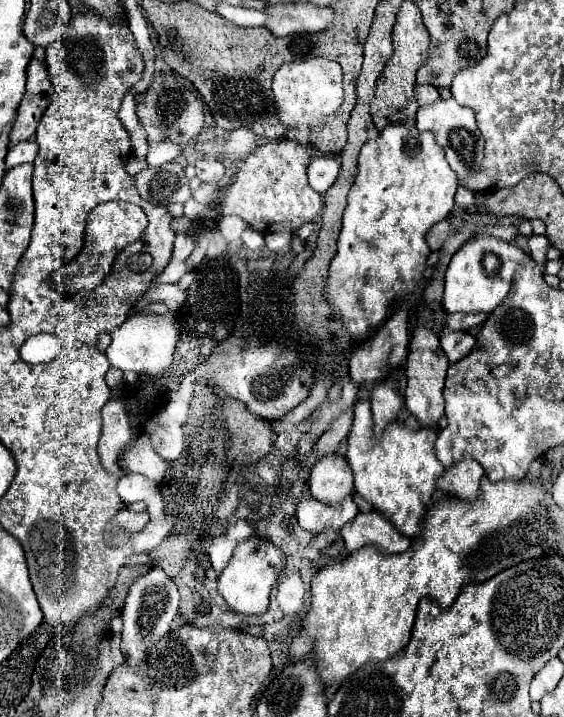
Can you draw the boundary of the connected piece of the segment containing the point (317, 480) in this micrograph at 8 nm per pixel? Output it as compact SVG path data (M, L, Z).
M338 454L318 460L310 470L308 486L316 500L330 506L338 504L354 492L354 476L348 460Z

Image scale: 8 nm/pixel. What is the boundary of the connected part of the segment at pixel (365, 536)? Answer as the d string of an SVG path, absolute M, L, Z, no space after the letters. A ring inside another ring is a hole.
M378 510L358 514L340 530L340 534L348 552L356 552L362 546L378 546L386 554L400 554L408 550L412 542L408 536L400 534L392 526L392 522Z

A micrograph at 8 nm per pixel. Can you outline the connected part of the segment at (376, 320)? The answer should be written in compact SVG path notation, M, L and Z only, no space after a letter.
M390 124L378 134L378 138L368 140L362 146L358 156L358 174L344 210L338 252L330 264L326 282L328 300L336 310L340 310L342 322L354 338L366 338L370 332L378 330L394 300L402 298L422 282L426 260L430 256L424 236L436 222L444 220L452 212L456 188L456 174L446 162L442 146L438 146L430 132L418 132L414 124Z

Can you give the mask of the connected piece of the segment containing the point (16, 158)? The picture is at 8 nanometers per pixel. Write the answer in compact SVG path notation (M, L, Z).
M18 142L16 146L12 146L12 150L10 150L8 156L6 156L6 168L10 170L10 168L14 168L14 166L18 166L18 164L34 162L36 152L38 152L36 142Z

